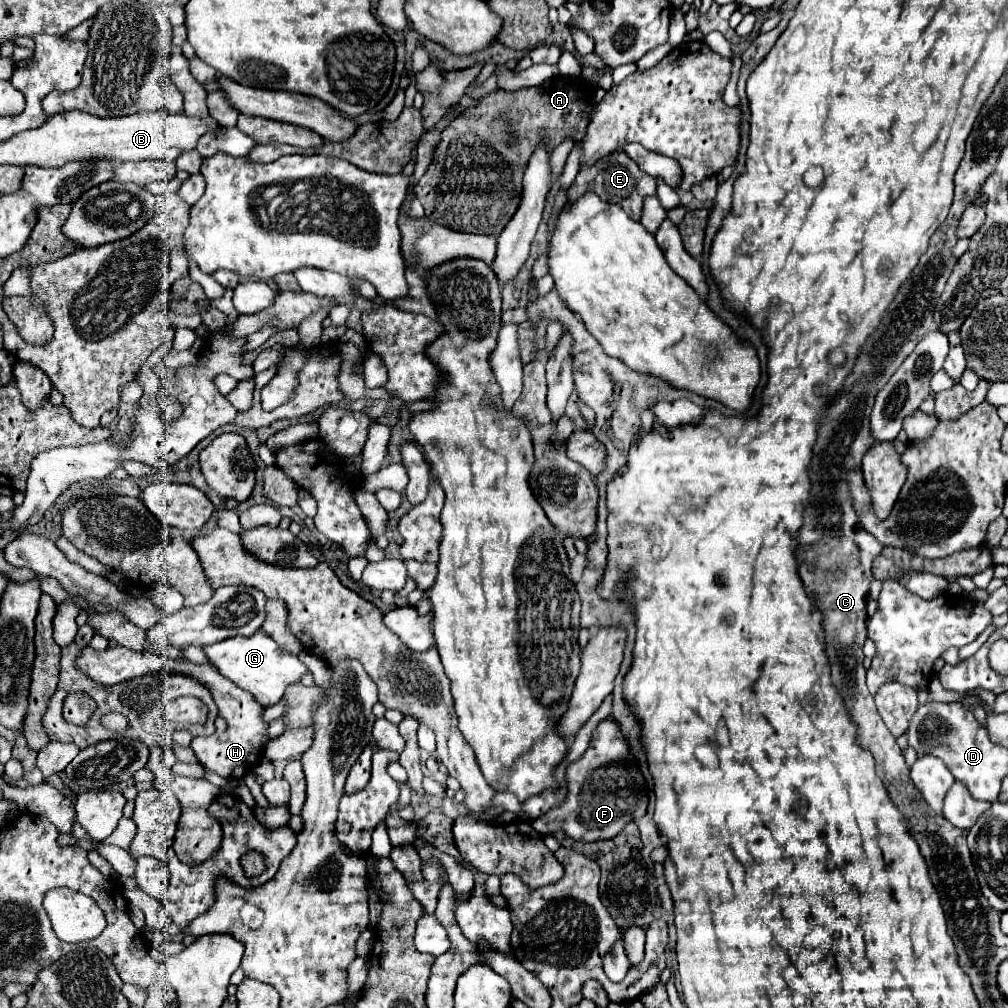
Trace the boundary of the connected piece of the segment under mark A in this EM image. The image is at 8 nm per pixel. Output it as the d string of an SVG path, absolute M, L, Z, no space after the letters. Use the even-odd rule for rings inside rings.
M556 76L534 88L522 88L518 92L494 90L484 96L474 108L468 108L450 126L446 126L442 132L442 142L436 148L434 162L414 184L414 194L424 206L424 216L450 230L498 236L510 222L510 216L514 216L518 210L518 196L522 196L522 176L534 148L546 140L546 148L552 152L564 140L582 140L592 110L592 96L594 86L586 80L580 82L578 76Z

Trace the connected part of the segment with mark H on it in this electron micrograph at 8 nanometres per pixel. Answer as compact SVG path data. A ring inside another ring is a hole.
M174 662L172 668L176 672L186 672L212 692L212 697L218 708L218 715L228 722L228 730L222 734L212 734L212 736L194 736L192 740L192 750L198 758L198 762L210 770L216 772L222 778L228 780L238 780L244 778L256 760L260 758L266 742L268 742L268 724L262 720L264 708L242 688L238 688L234 682L226 680L214 666L208 664L186 664L186 662Z

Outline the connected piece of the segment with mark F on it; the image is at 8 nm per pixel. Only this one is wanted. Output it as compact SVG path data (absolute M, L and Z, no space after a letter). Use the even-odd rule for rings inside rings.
M604 718L592 732L588 750L566 766L568 794L562 806L532 822L540 834L554 834L558 828L566 830L572 840L596 842L614 838L630 820L642 818L648 808L648 786L638 770L638 762L630 752L620 724L614 718Z

